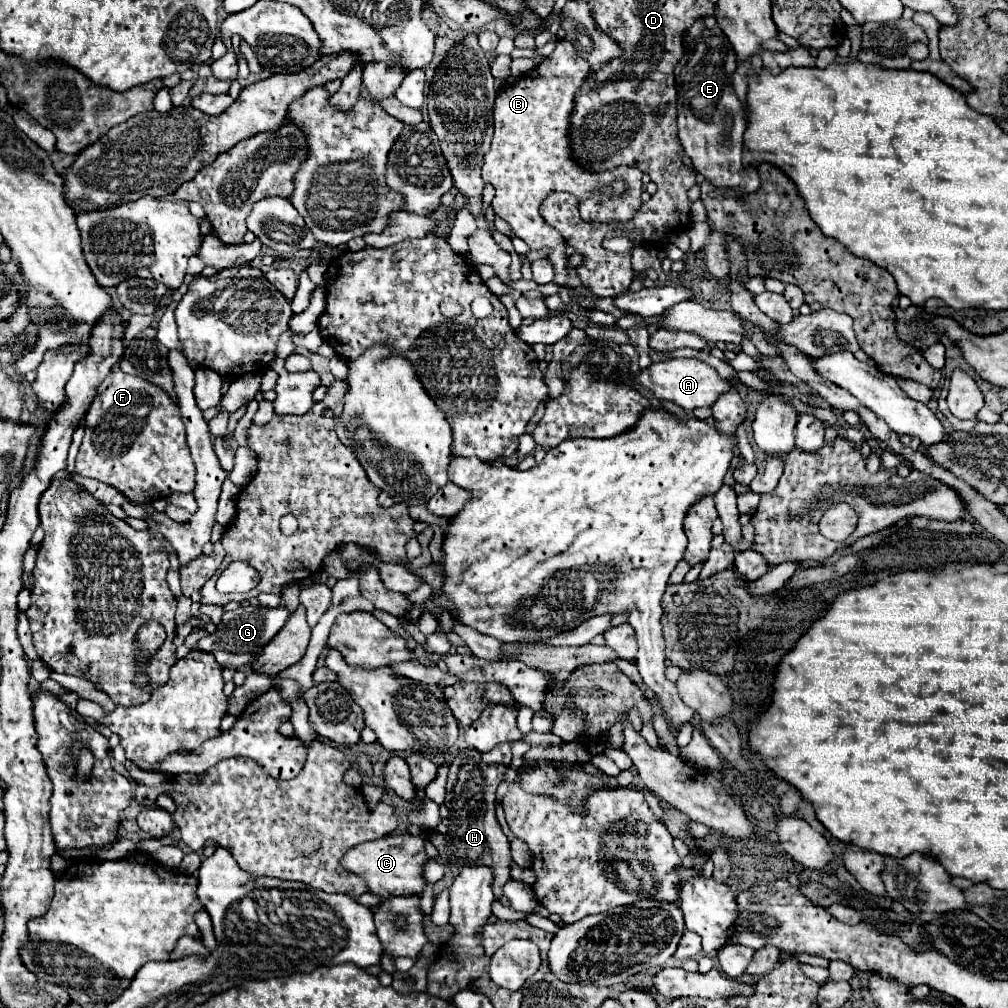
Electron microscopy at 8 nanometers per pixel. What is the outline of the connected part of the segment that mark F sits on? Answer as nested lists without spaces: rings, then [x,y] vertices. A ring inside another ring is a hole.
[[[120,369],[110,371],[98,385],[92,407],[86,413],[76,469],[84,477],[116,487],[130,501],[142,505],[178,491],[194,491],[194,463],[174,399],[144,377],[128,375]]]

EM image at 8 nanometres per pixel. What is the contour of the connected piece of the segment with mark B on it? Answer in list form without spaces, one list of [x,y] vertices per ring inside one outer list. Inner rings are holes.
[[[558,41],[556,49],[548,57],[548,61],[536,65],[530,73],[520,77],[518,81],[506,83],[494,103],[494,137],[492,147],[484,155],[482,179],[492,183],[496,189],[496,197],[492,201],[496,215],[500,215],[530,249],[548,247],[548,259],[554,263],[556,285],[572,285],[588,299],[580,299],[578,303],[590,307],[590,291],[580,285],[580,279],[574,271],[566,271],[566,255],[564,255],[564,239],[556,233],[538,213],[538,207],[546,193],[566,191],[580,199],[580,211],[590,221],[614,223],[614,221],[630,221],[642,205],[642,177],[644,173],[636,167],[620,167],[604,173],[590,173],[580,169],[568,149],[568,117],[574,103],[574,93],[582,85],[584,77],[588,77],[590,65],[582,57],[576,55],[570,41]],[[614,181],[622,181],[626,185],[624,195],[598,195],[598,189],[610,187]]]

